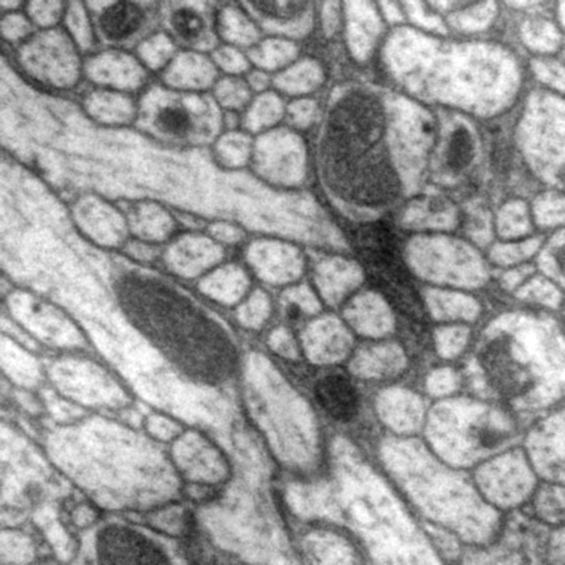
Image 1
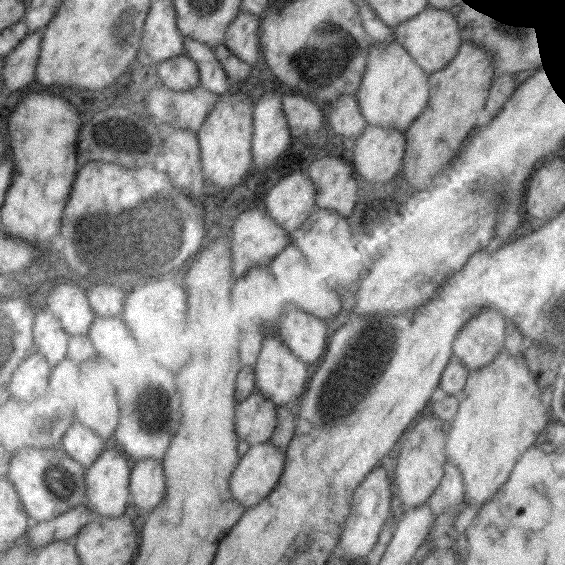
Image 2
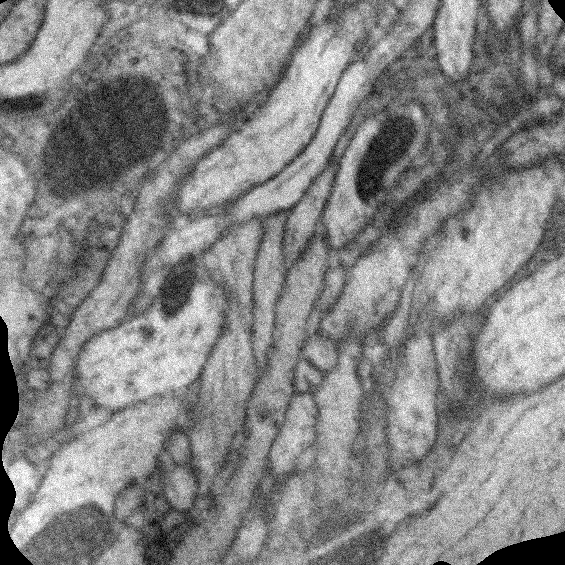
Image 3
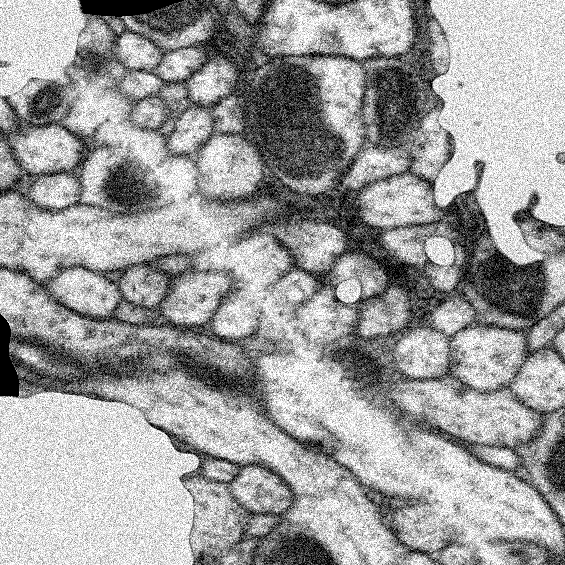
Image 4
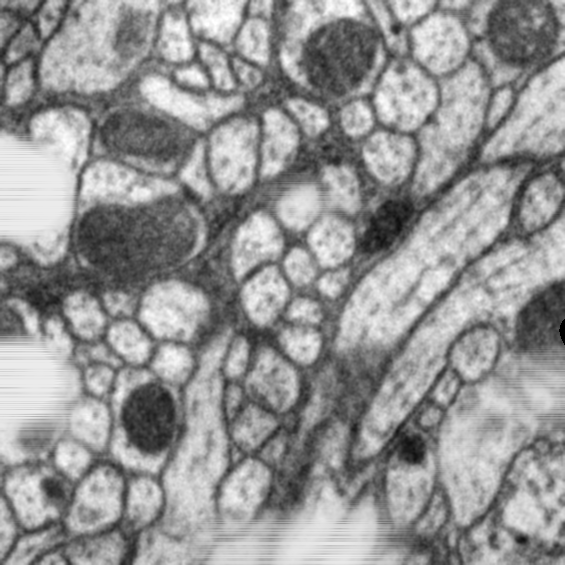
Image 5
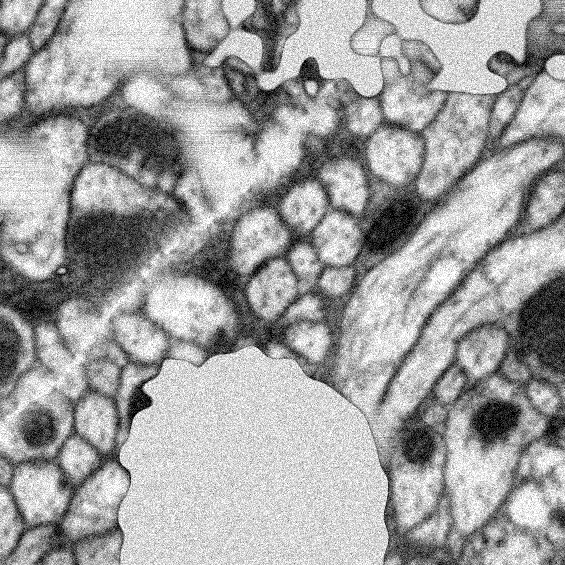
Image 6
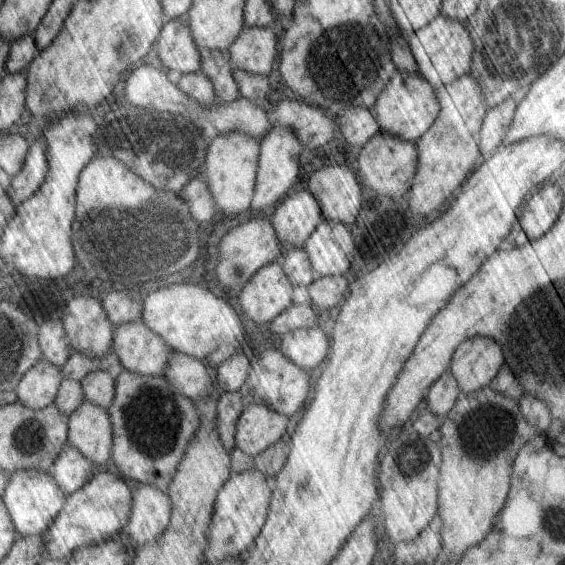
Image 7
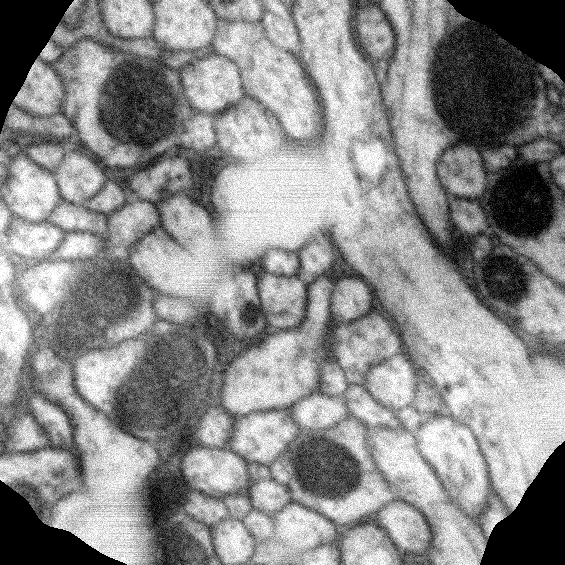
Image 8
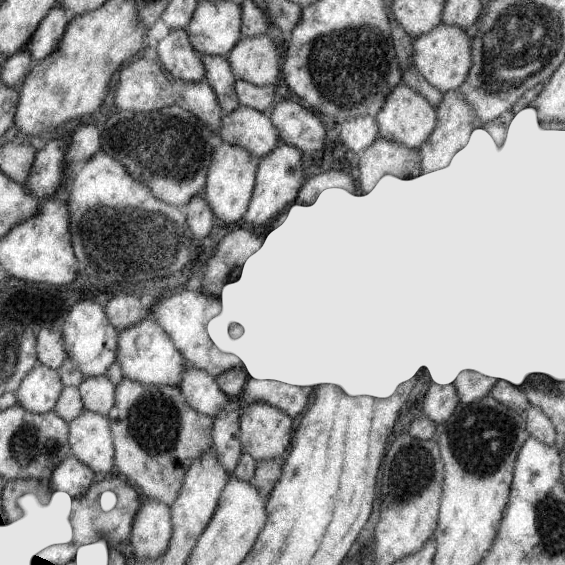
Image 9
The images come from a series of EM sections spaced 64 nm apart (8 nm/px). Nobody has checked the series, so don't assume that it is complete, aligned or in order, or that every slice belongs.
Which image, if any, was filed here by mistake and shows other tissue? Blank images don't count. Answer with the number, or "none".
3

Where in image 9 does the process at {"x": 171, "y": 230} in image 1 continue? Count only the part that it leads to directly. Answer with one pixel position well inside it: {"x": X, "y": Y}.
{"x": 265, "y": 433}

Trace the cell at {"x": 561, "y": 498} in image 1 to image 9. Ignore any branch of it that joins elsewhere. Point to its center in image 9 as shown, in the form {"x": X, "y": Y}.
{"x": 462, "y": 8}

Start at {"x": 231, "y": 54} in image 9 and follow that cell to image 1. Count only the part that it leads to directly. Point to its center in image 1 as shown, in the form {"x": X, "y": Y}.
{"x": 537, "y": 291}

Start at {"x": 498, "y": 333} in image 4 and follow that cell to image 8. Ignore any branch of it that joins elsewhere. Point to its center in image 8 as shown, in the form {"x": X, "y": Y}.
{"x": 212, "y": 84}

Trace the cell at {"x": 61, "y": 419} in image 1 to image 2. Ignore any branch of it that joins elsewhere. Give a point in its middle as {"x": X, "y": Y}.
{"x": 450, "y": 493}

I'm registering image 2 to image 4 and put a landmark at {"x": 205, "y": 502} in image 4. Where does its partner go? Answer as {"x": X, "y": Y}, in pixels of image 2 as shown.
{"x": 483, "y": 401}

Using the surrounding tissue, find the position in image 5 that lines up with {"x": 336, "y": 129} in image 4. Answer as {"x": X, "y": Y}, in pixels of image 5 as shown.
{"x": 151, "y": 195}

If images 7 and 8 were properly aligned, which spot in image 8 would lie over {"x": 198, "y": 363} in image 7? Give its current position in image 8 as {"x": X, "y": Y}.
{"x": 301, "y": 398}

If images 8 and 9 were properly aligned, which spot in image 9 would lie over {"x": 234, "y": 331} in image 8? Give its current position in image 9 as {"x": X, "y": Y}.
{"x": 215, "y": 270}

